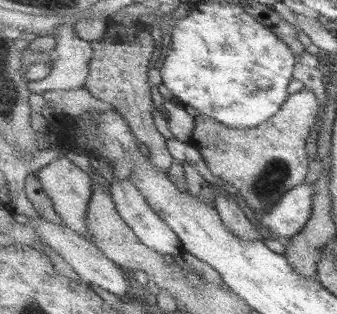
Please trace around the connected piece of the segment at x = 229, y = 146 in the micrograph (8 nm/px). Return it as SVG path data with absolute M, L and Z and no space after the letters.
M311 88L291 95L280 111L255 128L228 127L216 118L196 113L192 144L198 149L214 176L241 190L245 202L256 215L274 207L286 192L306 182L310 171L307 144L317 124L319 99Z

